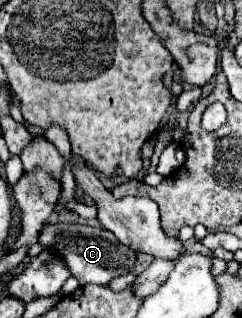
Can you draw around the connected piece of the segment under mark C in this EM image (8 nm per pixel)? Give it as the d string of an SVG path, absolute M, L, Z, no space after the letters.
M56 219L46 221L44 227L40 229L38 245L42 245L42 249L56 251L54 255L62 257L62 263L66 263L68 271L72 273L74 279L78 279L80 285L88 285L88 283L108 285L114 277L126 275L136 261L136 253L120 245L112 233L108 233L102 227L92 227L84 223L66 223Z

